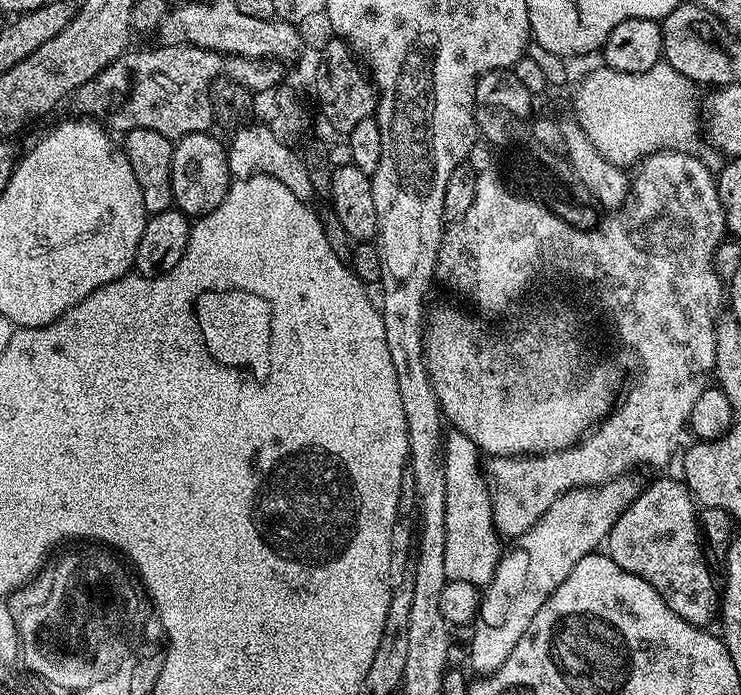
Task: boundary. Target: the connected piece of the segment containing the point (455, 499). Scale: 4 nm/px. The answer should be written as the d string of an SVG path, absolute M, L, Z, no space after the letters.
M452 430L442 444L446 474L446 574L449 580L477 586L492 583L492 575L502 555L501 537L492 524L492 503L488 481L482 471L482 453L466 434Z

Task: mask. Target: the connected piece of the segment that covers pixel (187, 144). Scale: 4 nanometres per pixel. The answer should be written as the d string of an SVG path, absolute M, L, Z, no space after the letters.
M211 131L198 134L186 134L172 146L172 165L170 166L170 186L174 190L173 205L189 218L205 216L210 210L214 210L222 203L228 193L228 187L232 185L233 176L228 165L228 150L225 141L212 136Z

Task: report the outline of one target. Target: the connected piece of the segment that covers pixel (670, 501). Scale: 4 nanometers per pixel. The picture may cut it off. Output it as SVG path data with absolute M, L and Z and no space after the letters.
M656 480L636 495L636 501L614 522L606 554L622 570L650 582L674 614L691 624L708 626L718 616L718 584L712 581L713 569L704 554L698 505L688 485L676 480Z

